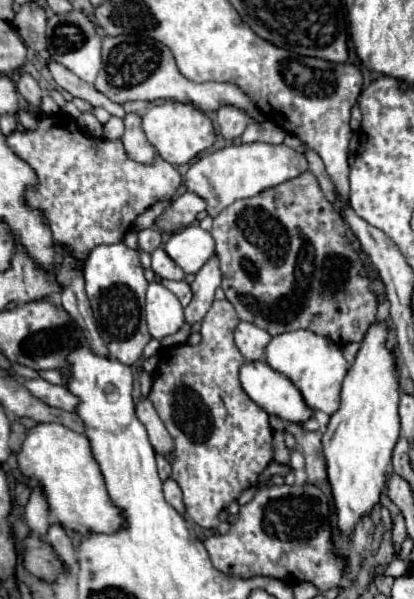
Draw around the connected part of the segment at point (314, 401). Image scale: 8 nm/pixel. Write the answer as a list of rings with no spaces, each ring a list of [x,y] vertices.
[[[310,330],[284,332],[274,336],[266,346],[266,362],[294,382],[310,408],[326,414],[334,414],[334,410],[338,410],[338,390],[348,372],[348,362],[344,360],[340,346],[330,342],[330,338]]]

